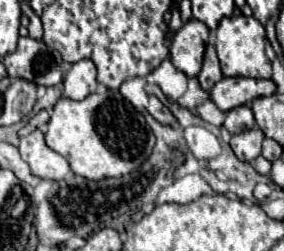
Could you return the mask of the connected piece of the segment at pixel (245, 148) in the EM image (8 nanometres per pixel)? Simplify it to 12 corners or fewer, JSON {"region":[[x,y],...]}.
{"region":[[247,129],[231,137],[231,149],[241,161],[261,155],[263,131]]}

